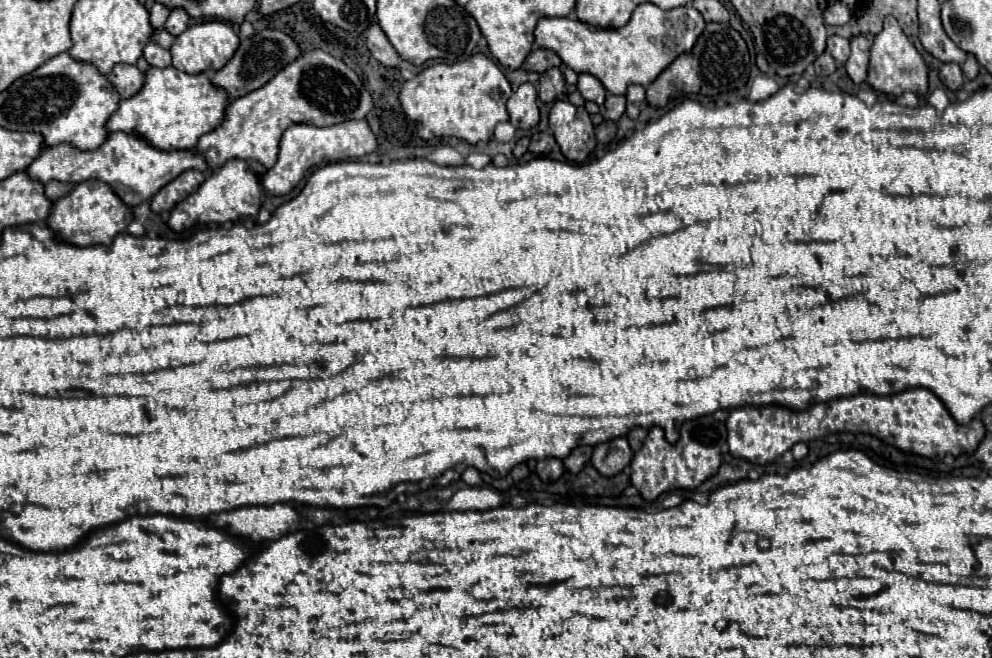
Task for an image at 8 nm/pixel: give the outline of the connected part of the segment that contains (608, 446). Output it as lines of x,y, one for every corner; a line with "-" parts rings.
621,436
621,438
613,438
605,444
595,446
591,462
603,476
615,476
625,466
629,466
631,458
633,458
631,446
629,446
627,438

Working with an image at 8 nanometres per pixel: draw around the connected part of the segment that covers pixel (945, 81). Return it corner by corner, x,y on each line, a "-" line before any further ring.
955,62
943,64
941,70
939,70
939,78
944,87
949,88
949,90
961,88
961,84
964,82
963,72
961,72
959,64
955,64

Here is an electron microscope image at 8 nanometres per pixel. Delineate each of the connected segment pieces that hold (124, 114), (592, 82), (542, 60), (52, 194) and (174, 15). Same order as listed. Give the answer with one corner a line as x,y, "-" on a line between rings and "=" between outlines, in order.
149,66
141,90
119,102
119,108
111,114
105,128
109,132
131,132
149,142
157,150
189,150
199,136
211,132
223,122
223,108
229,104
227,94
221,88
211,86
209,74
187,74
173,66
155,68
=
579,74
577,90
581,92
581,96
585,100
593,100
597,104
603,104
605,96
607,96
605,88
601,88
601,82
595,76
591,76
591,74
=
533,48
533,50
529,52
525,64
523,64
525,70
529,70
529,72
539,72
539,74
543,74
545,70
549,70
549,68
553,68
553,66
561,66
559,56
557,56
555,52
551,52
551,50
543,50
543,48
=
49,182
49,184
45,186
45,196
47,196
49,200
59,200
61,196
69,194
69,192
71,192
71,188
73,188
73,184
63,184
63,182
=
173,10
173,12
169,14
167,22
165,22
165,30
167,30
169,34
173,34
173,36
179,36
179,34
187,28
187,22
189,22
187,12
183,12
183,10

